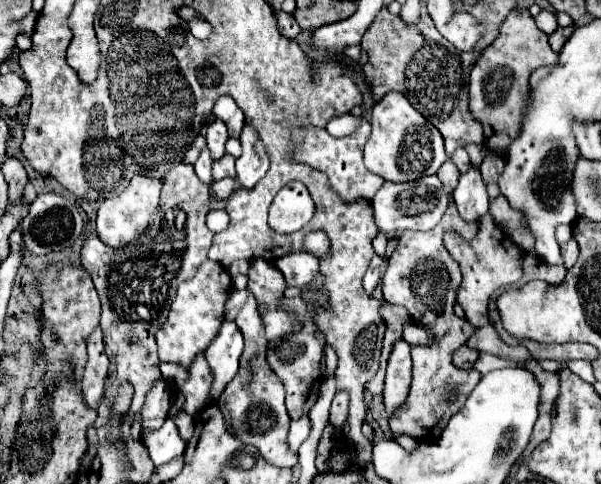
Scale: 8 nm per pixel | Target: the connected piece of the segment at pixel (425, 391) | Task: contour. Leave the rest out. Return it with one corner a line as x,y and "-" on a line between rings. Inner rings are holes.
451,203
435,229
405,231
399,237
395,253
387,261
383,277
383,299
391,305
405,307
411,321
423,327
433,337
431,345
411,347
413,381
409,387
409,395
405,403
393,415
389,415
389,427
395,435
407,433
419,441
433,443
433,439
437,439
445,429
445,423
451,419
451,415
455,415
465,405
467,397
475,389
475,383
479,381
479,377
469,377
471,373
467,373
465,369
457,369
451,363
453,351
465,343
473,329
469,327
469,323
465,323
465,319
459,319
453,313
455,291
461,283
461,271
443,245
445,231
471,231
471,237
475,237
475,225
479,225
479,221
465,223
461,215
457,215
455,203
-
437,275
441,275
441,283
437,283

